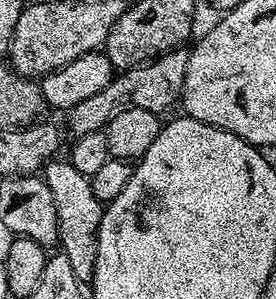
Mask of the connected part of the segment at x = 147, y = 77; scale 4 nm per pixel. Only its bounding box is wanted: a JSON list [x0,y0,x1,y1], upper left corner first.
[65,47,189,137]

